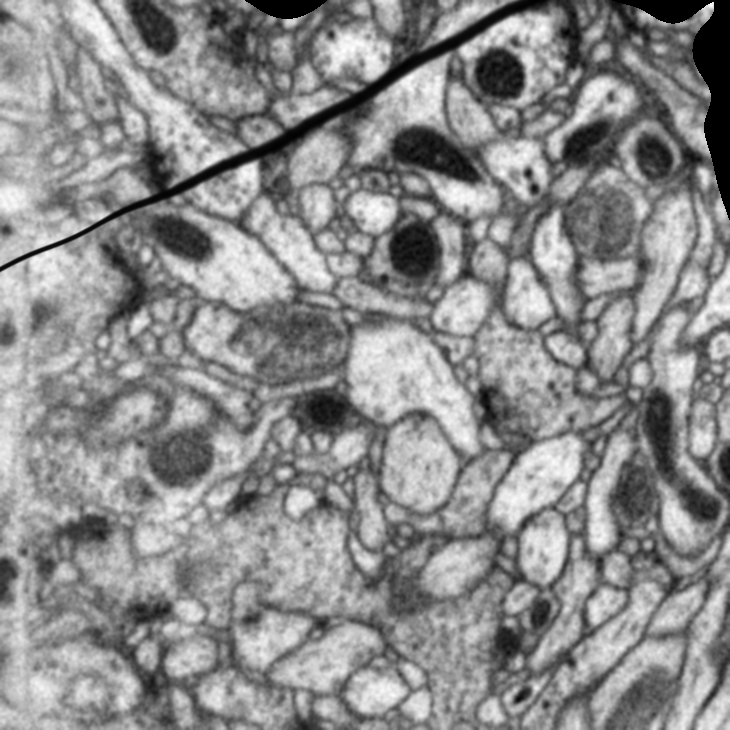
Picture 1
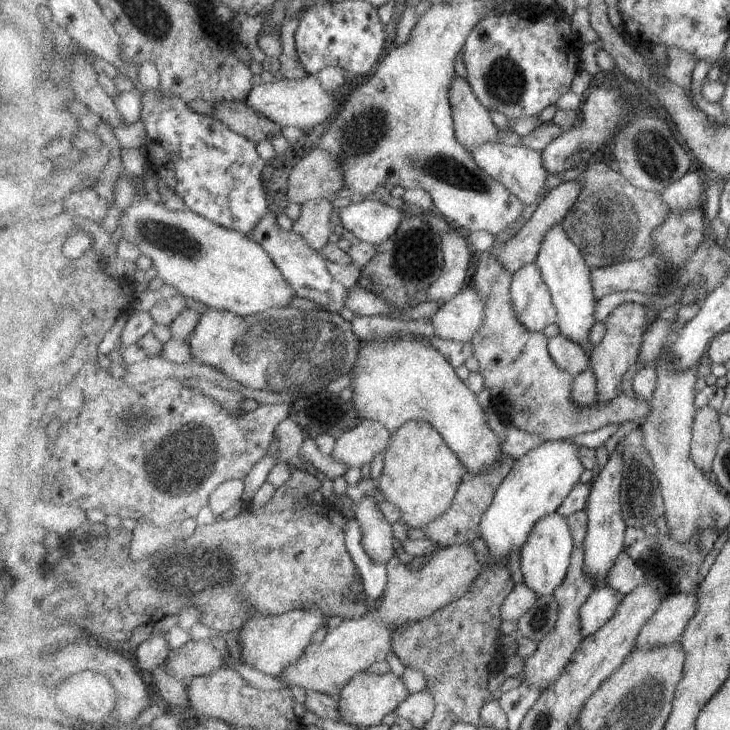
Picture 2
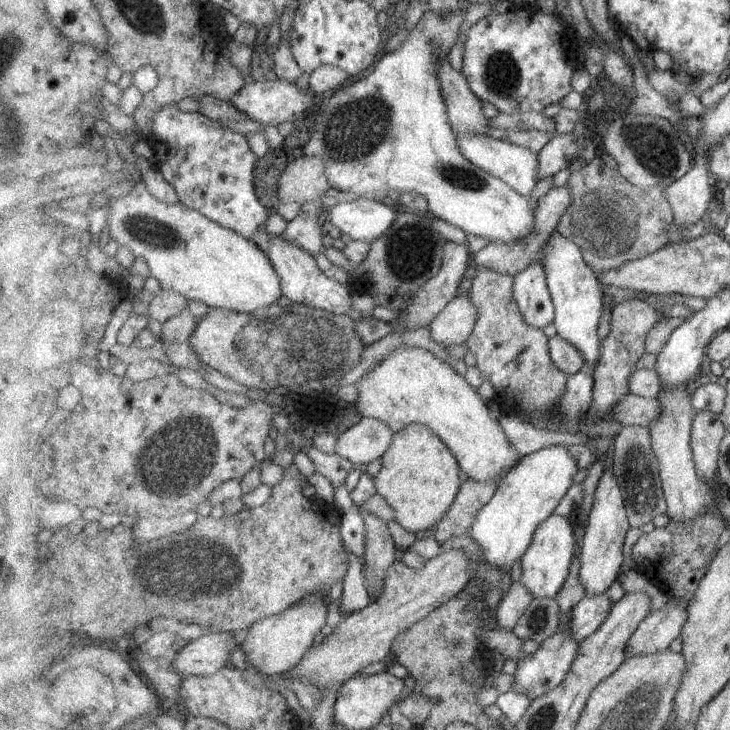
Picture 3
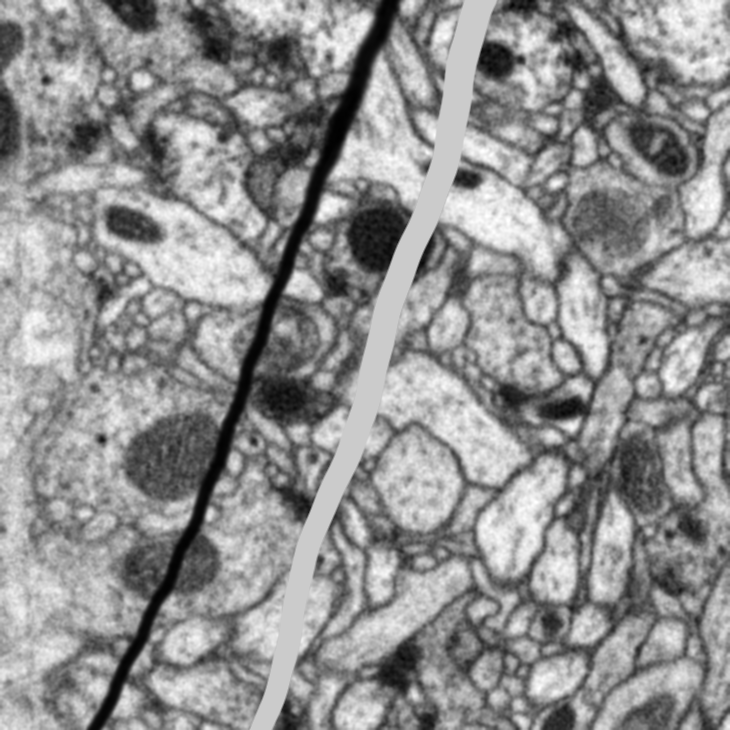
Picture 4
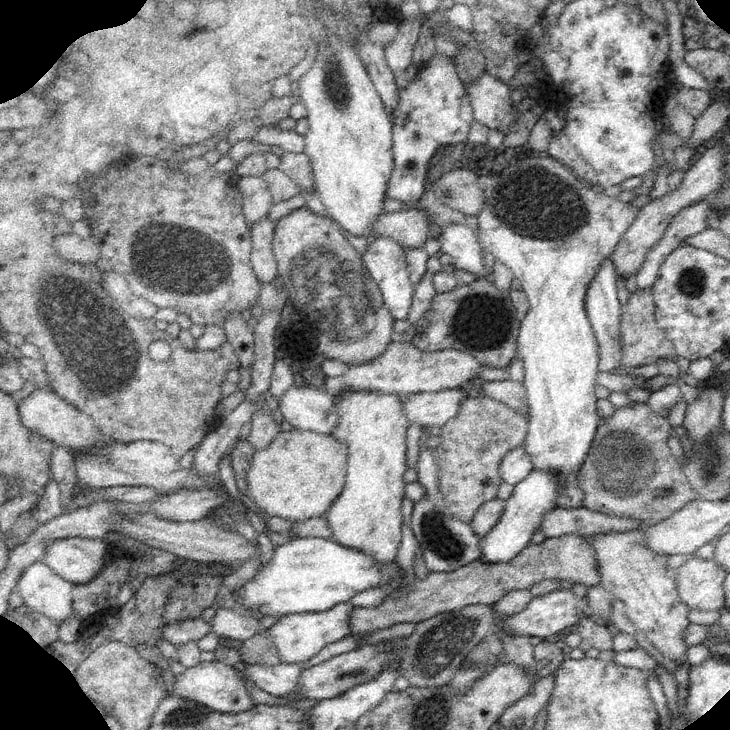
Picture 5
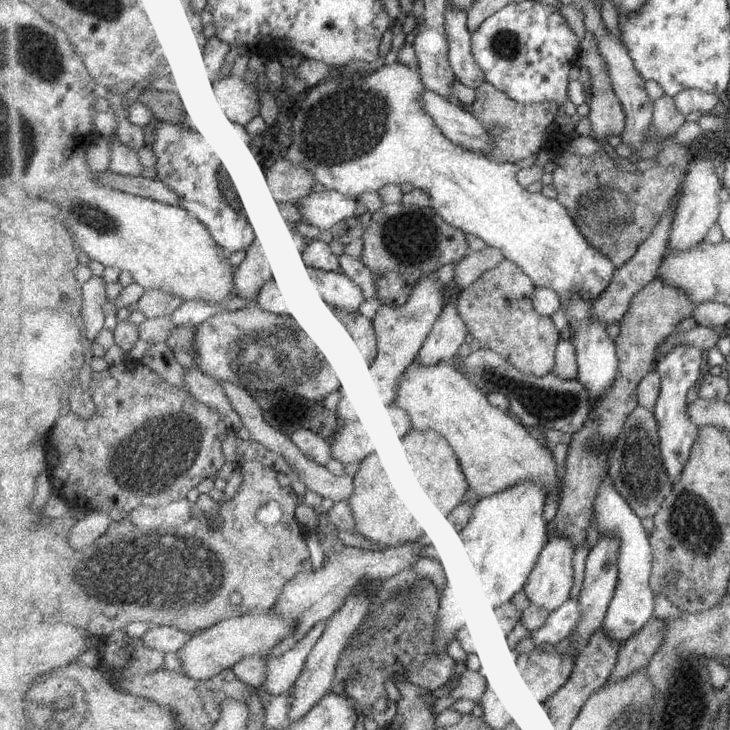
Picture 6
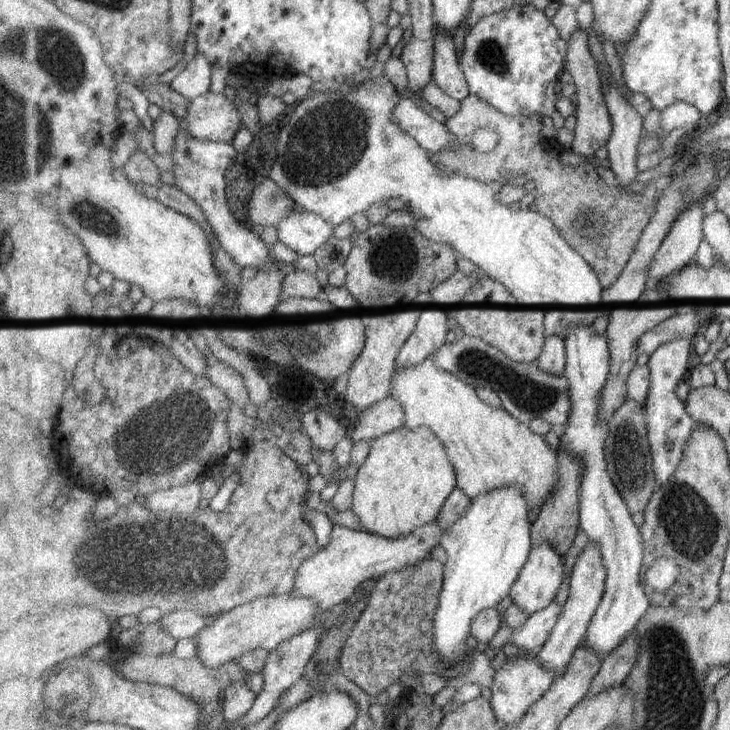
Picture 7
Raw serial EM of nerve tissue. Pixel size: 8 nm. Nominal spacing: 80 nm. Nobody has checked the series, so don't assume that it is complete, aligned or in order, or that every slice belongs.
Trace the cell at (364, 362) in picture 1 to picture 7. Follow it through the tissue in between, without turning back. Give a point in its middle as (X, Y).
(491, 449)

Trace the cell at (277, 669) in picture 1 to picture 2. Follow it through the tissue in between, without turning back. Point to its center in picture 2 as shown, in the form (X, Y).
(327, 667)

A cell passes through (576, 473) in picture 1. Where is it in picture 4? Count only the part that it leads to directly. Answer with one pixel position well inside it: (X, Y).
(512, 534)

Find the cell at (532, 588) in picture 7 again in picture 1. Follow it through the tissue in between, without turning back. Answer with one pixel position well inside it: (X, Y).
(544, 543)

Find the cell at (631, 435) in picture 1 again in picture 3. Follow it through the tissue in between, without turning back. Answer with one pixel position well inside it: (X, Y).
(602, 552)

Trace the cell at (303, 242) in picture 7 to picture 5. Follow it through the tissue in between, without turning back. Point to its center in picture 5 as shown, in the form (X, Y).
(459, 243)

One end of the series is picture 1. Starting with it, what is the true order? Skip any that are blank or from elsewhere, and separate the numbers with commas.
1, 2, 3, 4, 5, 6, 7

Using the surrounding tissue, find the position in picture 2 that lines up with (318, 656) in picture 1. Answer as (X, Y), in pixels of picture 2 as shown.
(319, 659)

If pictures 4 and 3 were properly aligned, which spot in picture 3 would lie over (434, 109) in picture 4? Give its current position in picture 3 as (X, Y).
(463, 120)

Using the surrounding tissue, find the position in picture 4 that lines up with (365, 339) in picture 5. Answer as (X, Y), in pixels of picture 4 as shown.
(317, 339)

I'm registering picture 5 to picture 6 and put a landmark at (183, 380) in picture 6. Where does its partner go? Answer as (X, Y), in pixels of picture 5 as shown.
(255, 234)

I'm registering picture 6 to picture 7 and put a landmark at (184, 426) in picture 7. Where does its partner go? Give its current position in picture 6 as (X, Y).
(174, 442)

